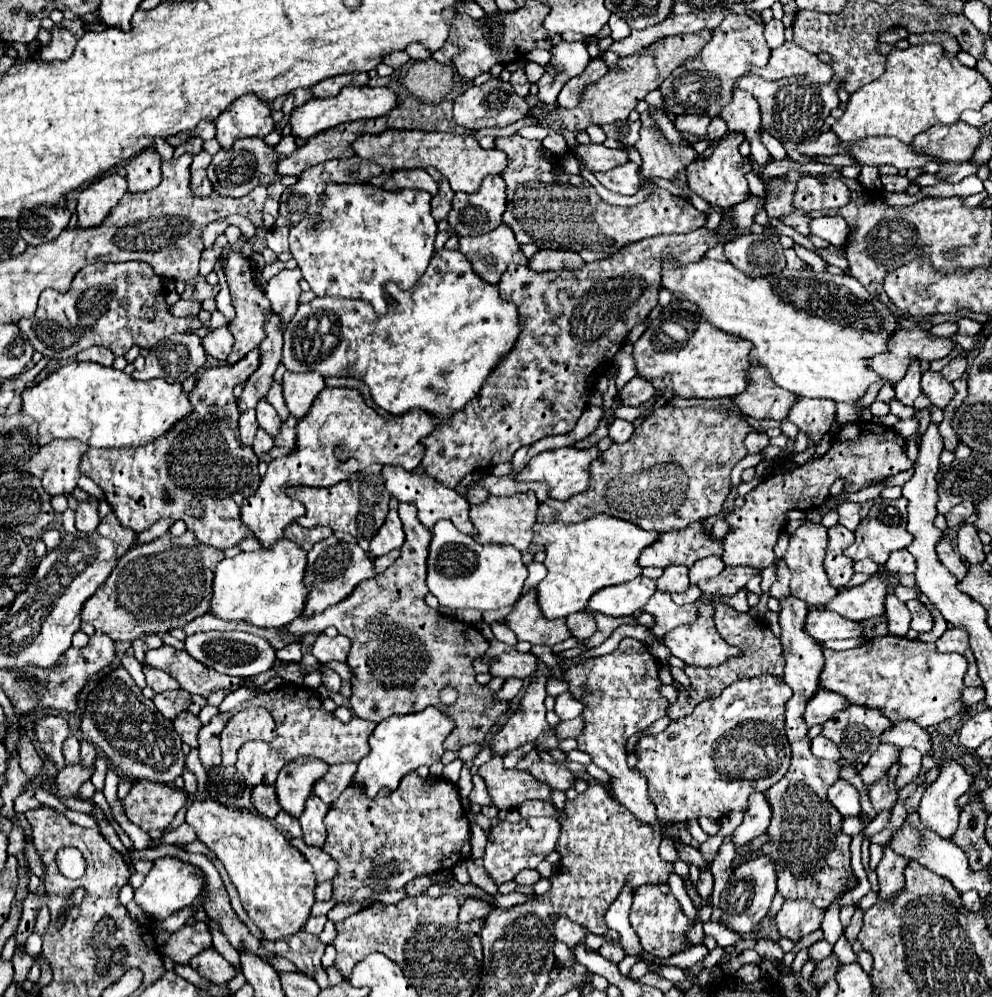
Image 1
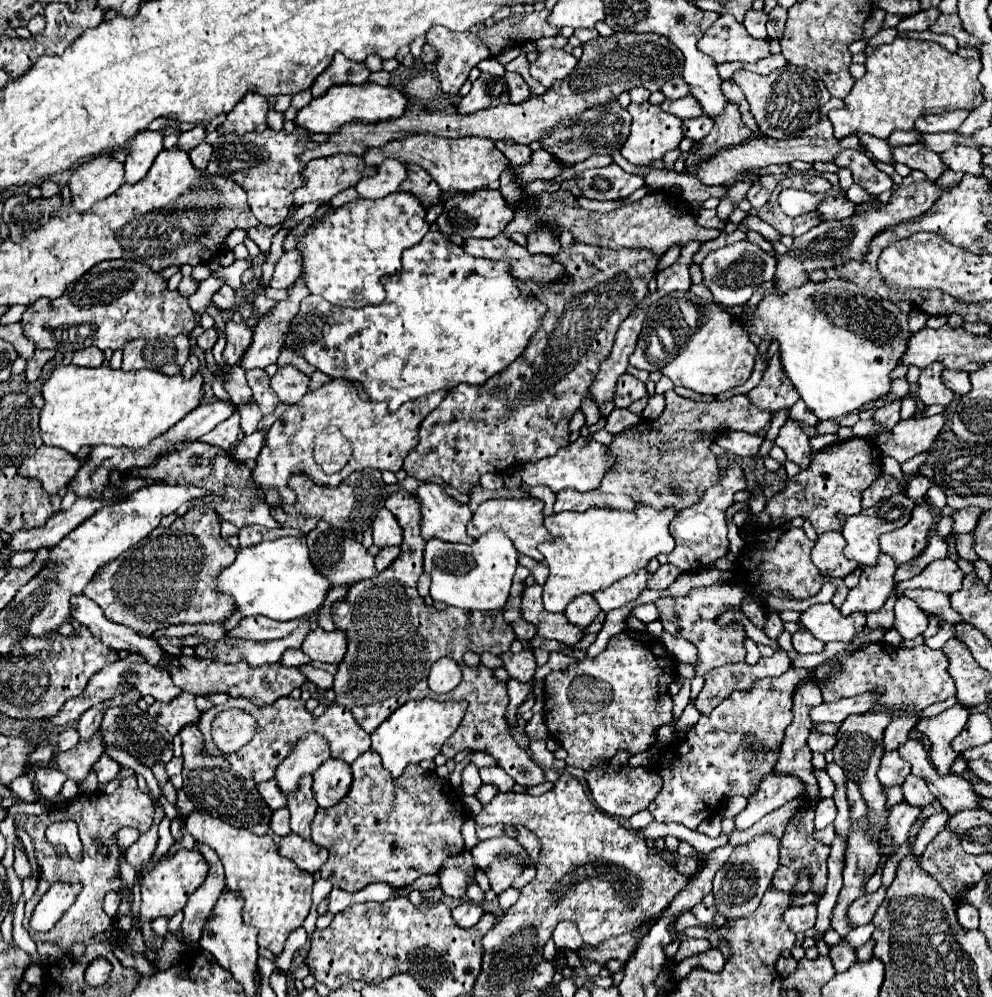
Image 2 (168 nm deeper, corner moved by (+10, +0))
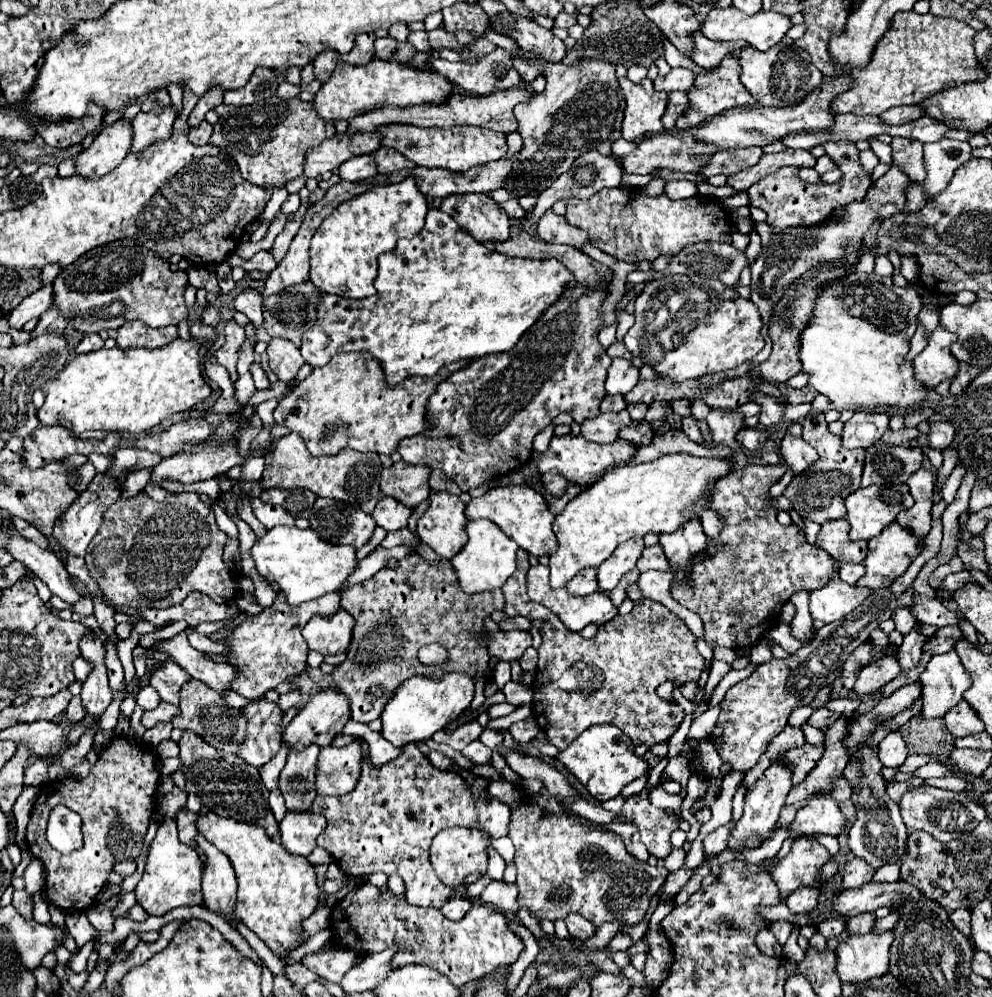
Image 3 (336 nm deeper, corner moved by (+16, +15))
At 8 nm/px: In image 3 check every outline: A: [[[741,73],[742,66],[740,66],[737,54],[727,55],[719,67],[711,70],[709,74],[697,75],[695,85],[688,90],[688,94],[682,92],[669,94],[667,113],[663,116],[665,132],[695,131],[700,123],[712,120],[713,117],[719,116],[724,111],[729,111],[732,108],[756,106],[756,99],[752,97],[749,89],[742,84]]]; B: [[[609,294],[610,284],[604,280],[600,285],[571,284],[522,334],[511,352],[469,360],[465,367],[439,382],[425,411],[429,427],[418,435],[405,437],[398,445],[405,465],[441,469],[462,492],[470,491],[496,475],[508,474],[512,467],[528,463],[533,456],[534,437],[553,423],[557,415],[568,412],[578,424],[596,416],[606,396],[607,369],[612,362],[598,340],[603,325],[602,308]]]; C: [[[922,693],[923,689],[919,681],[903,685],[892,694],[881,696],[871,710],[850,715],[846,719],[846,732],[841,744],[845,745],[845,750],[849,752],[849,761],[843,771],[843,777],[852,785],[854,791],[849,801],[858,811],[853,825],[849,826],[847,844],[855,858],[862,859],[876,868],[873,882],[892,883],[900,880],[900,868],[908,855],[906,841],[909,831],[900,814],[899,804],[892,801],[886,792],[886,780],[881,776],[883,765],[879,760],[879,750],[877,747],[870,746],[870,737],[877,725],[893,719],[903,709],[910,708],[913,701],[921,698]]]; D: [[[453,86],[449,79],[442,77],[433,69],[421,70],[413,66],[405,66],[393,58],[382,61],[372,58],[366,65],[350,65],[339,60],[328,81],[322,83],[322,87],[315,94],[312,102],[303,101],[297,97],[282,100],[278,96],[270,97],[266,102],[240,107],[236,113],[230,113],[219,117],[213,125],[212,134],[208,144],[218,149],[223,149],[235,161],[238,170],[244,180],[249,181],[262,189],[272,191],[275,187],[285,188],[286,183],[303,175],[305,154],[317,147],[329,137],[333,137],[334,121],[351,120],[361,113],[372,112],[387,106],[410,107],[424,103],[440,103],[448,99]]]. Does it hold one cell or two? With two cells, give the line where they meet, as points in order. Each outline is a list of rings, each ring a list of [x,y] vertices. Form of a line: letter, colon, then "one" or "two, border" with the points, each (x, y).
A: two, border (687, 94), (690, 109), (675, 123), (675, 130)
B: one
C: two, border (905, 852), (895, 861), (881, 864), (876, 868)
D: two, border (311, 102), (312, 108), (322, 118), (333, 121)

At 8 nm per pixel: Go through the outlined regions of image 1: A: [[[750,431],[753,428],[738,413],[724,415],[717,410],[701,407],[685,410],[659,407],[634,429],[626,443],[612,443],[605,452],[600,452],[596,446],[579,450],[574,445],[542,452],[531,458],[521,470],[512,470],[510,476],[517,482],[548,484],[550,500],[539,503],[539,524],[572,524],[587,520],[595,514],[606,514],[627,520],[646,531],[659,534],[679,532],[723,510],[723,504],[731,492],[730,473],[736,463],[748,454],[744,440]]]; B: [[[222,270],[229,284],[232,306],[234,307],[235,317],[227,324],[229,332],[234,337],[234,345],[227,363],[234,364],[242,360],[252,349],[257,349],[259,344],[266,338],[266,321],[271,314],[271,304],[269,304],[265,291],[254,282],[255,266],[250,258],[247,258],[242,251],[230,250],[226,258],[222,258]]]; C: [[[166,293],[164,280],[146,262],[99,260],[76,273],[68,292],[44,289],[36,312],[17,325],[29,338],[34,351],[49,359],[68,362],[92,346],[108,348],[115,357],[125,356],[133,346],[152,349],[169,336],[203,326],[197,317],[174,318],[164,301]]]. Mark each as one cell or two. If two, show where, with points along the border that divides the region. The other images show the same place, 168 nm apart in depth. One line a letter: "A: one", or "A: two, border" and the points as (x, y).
A: two, border (601, 452), (589, 464), (588, 486), (583, 491), (575, 493), (568, 499), (550, 500)
B: one
C: one

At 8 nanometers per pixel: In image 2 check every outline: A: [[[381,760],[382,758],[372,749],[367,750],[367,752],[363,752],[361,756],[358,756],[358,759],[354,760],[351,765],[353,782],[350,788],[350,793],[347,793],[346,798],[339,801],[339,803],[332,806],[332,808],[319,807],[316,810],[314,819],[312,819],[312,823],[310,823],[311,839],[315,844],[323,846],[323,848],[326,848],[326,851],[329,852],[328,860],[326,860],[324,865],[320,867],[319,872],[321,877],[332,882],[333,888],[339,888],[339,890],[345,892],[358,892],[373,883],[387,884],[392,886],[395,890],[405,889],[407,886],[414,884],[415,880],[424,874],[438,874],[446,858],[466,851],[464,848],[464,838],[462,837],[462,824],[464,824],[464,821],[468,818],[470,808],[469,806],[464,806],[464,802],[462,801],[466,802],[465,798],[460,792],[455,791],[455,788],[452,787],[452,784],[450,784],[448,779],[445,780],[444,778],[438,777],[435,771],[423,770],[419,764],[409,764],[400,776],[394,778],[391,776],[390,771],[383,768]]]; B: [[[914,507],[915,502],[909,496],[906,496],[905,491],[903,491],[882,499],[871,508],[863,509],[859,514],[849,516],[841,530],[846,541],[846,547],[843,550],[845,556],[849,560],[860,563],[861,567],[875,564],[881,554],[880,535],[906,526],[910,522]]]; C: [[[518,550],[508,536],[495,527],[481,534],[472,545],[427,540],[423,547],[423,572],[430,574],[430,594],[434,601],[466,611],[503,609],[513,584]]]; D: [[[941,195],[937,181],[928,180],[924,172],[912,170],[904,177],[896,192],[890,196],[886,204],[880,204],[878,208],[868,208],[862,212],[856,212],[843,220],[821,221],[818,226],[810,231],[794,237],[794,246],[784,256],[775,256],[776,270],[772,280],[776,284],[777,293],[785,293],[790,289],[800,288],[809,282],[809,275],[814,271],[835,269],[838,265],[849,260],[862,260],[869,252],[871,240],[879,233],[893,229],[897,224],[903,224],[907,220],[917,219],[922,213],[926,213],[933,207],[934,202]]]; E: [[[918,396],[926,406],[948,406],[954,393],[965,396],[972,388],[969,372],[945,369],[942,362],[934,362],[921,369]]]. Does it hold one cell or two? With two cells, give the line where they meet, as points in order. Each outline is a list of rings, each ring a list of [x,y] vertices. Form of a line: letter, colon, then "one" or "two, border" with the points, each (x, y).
A: one
B: one
C: one
D: one
E: two, border (945, 369), (941, 373), (941, 380), (950, 390), (955, 392)

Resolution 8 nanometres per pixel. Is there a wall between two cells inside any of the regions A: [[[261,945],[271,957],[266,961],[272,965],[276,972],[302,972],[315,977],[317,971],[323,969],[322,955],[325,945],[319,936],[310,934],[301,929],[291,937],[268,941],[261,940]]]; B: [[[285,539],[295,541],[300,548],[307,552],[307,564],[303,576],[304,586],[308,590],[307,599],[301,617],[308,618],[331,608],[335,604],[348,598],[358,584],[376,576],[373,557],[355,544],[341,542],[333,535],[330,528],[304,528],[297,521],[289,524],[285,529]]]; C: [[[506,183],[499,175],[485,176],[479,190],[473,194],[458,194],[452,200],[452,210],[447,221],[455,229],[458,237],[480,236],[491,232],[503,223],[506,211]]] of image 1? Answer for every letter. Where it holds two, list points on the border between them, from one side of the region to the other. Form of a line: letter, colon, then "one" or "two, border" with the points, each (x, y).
A: two, border (272, 955), (275, 953), (286, 957), (299, 971)
B: two, border (332, 535), (318, 541), (307, 552)
C: one

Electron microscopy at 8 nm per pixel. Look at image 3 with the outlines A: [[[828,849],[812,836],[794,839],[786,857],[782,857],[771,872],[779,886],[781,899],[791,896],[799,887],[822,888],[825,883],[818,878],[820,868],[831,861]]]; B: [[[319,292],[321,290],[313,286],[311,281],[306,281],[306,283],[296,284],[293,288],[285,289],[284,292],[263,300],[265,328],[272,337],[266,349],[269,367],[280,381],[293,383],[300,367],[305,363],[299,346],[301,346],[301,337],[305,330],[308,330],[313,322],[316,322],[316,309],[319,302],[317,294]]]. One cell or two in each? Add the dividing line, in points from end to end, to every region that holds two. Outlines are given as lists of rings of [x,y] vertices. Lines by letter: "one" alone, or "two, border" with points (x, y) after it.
A: one
B: two, border (272, 338), (285, 338), (298, 346)

